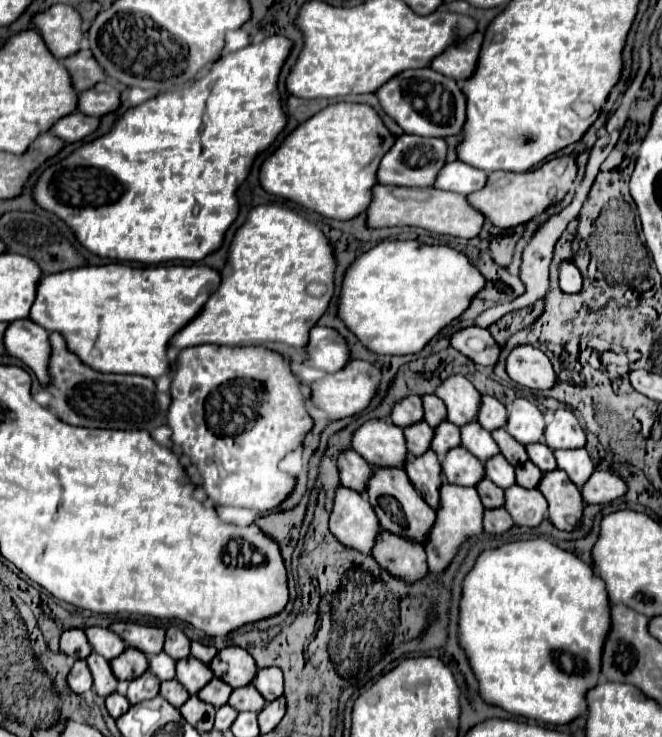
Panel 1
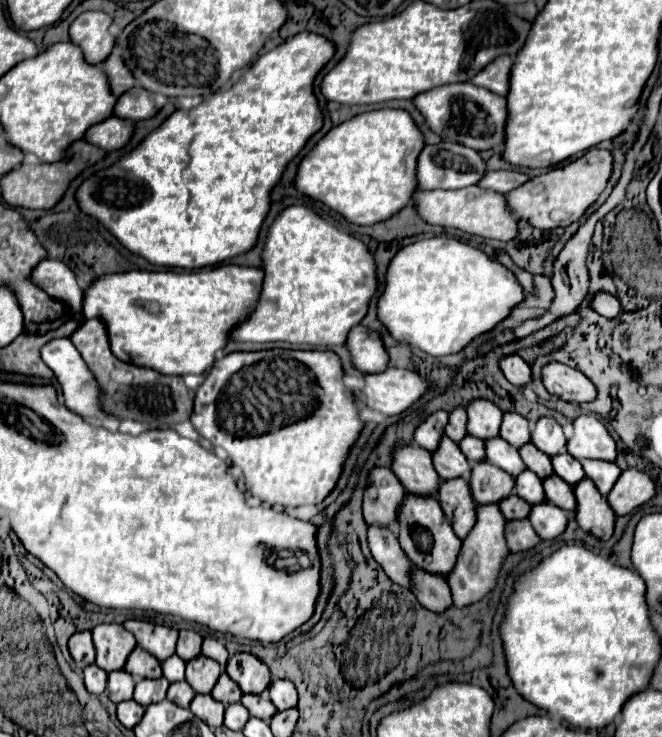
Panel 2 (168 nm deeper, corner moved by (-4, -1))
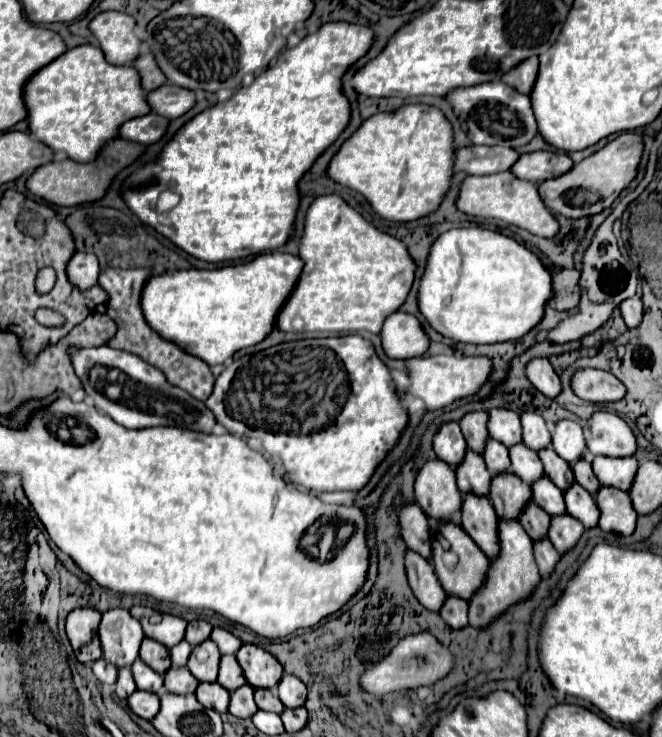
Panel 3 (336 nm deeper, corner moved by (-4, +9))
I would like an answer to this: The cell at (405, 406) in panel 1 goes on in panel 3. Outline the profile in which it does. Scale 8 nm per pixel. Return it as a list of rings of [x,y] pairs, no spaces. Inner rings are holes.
[[[446,423],[434,437],[436,455],[450,467],[458,467],[466,457],[466,439],[458,423]]]

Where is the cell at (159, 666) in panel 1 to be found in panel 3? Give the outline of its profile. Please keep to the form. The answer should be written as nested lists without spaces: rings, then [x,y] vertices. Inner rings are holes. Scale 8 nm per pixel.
[[[180,641],[178,645],[174,645],[170,649],[170,657],[172,657],[172,665],[174,667],[184,667],[188,657],[190,657],[190,651],[192,651],[192,645],[188,645],[188,641]]]

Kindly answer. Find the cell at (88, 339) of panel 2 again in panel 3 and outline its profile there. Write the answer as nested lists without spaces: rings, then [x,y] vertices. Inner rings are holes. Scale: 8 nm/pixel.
[[[148,267],[148,269],[104,269],[100,273],[98,283],[110,295],[108,315],[118,323],[118,333],[110,341],[110,347],[128,349],[130,353],[136,353],[136,355],[148,359],[148,363],[160,365],[160,369],[164,369],[168,381],[172,381],[174,385],[180,385],[182,389],[192,393],[192,397],[196,397],[200,401],[206,401],[210,397],[212,389],[214,389],[214,375],[212,375],[210,367],[200,357],[194,357],[194,355],[186,353],[182,347],[178,347],[176,343],[166,341],[144,319],[144,313],[142,313],[142,307],[140,307],[140,295],[142,295],[142,289],[144,289],[146,281],[154,273],[156,273],[156,269],[152,269],[152,267]]]

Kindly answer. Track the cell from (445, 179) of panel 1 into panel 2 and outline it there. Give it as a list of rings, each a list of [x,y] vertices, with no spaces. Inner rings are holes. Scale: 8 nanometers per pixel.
[[[486,171],[476,183],[476,187],[498,191],[498,193],[508,193],[516,189],[518,183],[524,183],[526,179],[528,175],[518,173],[518,171]]]

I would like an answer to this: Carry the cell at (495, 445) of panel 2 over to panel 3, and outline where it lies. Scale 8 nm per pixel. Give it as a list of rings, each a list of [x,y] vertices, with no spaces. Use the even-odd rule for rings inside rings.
[[[514,445],[510,451],[510,459],[512,459],[512,467],[510,471],[514,475],[518,475],[522,481],[526,483],[534,483],[538,479],[544,477],[544,467],[542,467],[542,461],[538,457],[536,451],[528,449],[526,445]]]

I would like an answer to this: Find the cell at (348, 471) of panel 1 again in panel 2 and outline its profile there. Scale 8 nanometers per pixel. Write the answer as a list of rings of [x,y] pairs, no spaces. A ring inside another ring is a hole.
[[[374,467],[362,495],[362,515],[366,523],[388,525],[396,519],[396,507],[404,495],[402,483],[388,467]]]

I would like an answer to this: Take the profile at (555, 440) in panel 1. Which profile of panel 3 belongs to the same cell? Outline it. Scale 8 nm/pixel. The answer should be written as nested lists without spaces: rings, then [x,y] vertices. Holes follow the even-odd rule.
[[[598,411],[588,425],[592,431],[592,439],[588,441],[588,451],[592,457],[632,457],[636,453],[636,435],[616,413]]]

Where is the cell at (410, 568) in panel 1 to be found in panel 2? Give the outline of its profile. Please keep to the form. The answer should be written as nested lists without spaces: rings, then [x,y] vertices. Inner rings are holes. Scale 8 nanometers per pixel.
[[[412,567],[410,591],[416,595],[416,599],[424,607],[428,607],[436,613],[440,613],[452,605],[448,583],[444,583],[444,577],[436,575],[436,573],[428,573],[428,571],[422,571],[418,567]]]

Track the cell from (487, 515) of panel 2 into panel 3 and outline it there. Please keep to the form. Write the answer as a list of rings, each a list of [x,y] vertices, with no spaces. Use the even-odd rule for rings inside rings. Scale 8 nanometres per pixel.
[[[500,519],[500,557],[496,561],[490,561],[490,573],[484,581],[484,587],[476,593],[476,597],[468,601],[470,603],[470,625],[476,629],[486,629],[510,607],[530,599],[540,579],[542,577],[538,573],[538,565],[534,559],[532,539],[528,537],[528,533],[524,533],[518,521]]]

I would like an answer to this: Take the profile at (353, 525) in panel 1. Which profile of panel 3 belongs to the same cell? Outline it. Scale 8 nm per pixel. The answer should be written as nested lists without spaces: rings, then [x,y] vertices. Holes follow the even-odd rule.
[[[408,551],[406,553],[406,571],[408,571],[408,581],[410,581],[410,587],[416,595],[416,599],[428,611],[438,613],[442,603],[446,601],[448,593],[442,589],[438,577],[434,573],[434,567],[424,557],[420,557],[418,553]]]

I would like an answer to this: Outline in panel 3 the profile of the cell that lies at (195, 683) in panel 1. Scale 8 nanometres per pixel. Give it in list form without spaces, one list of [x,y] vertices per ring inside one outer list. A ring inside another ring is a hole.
[[[204,641],[192,649],[192,655],[188,659],[188,669],[192,675],[200,681],[216,681],[218,675],[218,663],[220,663],[220,651],[214,641]]]

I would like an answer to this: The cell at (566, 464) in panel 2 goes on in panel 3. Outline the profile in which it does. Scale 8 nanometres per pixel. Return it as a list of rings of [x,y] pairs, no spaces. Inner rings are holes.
[[[578,461],[576,465],[572,465],[572,471],[574,471],[574,477],[576,477],[576,483],[580,483],[588,493],[598,493],[596,489],[602,487],[602,483],[594,477],[592,473],[592,467],[588,461]]]

